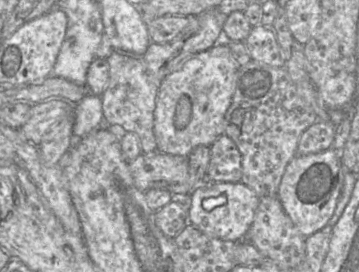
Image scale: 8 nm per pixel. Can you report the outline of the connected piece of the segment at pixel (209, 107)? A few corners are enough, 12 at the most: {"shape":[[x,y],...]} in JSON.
{"shape":[[226,39],[161,82],[157,151],[225,132],[239,66]]}

